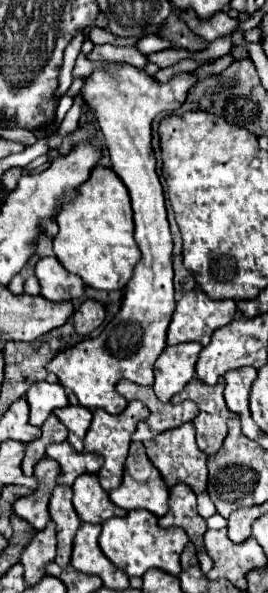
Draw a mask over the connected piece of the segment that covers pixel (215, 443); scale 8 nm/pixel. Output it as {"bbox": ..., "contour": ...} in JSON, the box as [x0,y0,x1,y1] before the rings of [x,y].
{"bbox":[170,378,234,454],"contour":[[[194,378],[184,386],[182,392],[178,392],[170,400],[172,404],[192,400],[200,408],[200,414],[194,418],[194,428],[198,448],[206,454],[216,454],[222,448],[222,440],[228,432],[226,420],[234,416],[224,402],[222,390],[224,390],[224,378],[220,378],[220,382],[214,386],[208,386],[198,378]]]}

